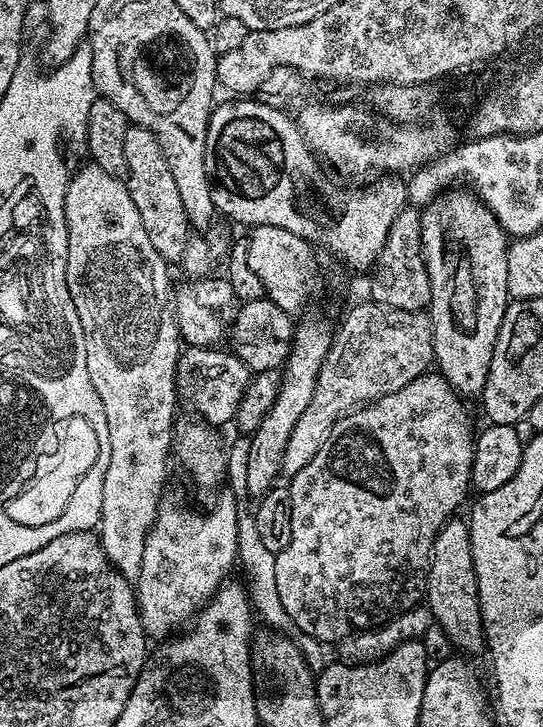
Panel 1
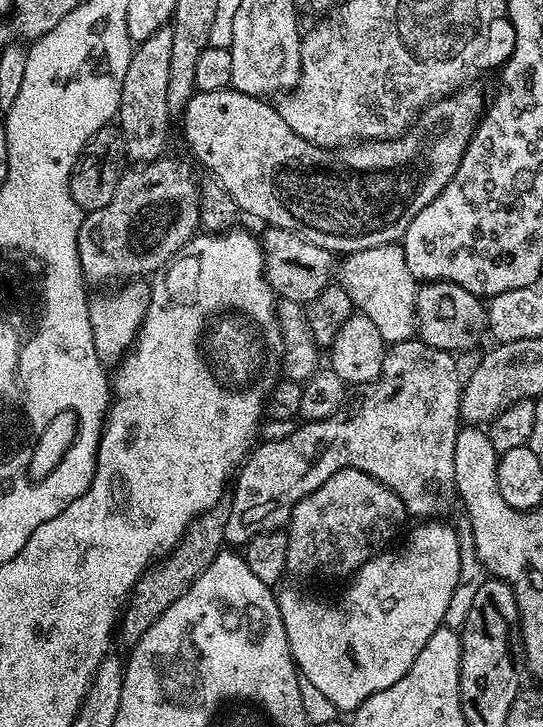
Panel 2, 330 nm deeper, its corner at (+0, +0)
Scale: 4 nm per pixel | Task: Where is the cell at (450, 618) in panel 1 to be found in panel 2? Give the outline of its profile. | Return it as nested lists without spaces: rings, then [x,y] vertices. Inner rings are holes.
[[[419,338],[403,340],[400,344],[393,344],[385,351],[384,370],[381,376],[378,377],[373,384],[363,385],[363,387],[357,391],[360,393],[358,393],[353,400],[351,397],[351,399],[345,403],[344,407],[337,410],[330,418],[309,420],[301,423],[294,430],[294,434],[290,434],[290,438],[264,440],[263,442],[257,443],[254,450],[248,453],[244,463],[240,465],[238,475],[234,480],[234,487],[230,492],[228,517],[226,518],[226,534],[224,535],[225,541],[232,546],[243,546],[250,542],[250,538],[254,538],[254,534],[258,534],[259,532],[274,532],[283,529],[285,525],[287,525],[288,519],[292,517],[292,511],[298,501],[309,496],[314,490],[318,490],[318,486],[322,486],[322,482],[326,482],[326,478],[330,478],[336,472],[341,472],[347,468],[357,468],[366,474],[370,474],[375,480],[381,480],[394,494],[398,494],[398,498],[404,503],[405,513],[412,515],[413,512],[414,515],[420,516],[416,518],[443,517],[443,512],[451,506],[452,500],[454,504],[454,501],[457,499],[456,483],[454,482],[454,442],[462,427],[462,421],[460,419],[462,372],[460,376],[459,370],[456,369],[456,360],[457,357],[453,355],[453,353],[438,350],[434,346],[425,344],[424,341]]]

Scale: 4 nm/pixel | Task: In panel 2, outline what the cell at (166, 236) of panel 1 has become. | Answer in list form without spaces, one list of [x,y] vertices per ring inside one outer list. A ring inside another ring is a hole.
[[[171,27],[159,28],[150,38],[139,41],[135,45],[130,66],[126,66],[126,78],[122,82],[120,95],[120,110],[118,113],[118,127],[124,135],[124,151],[129,161],[136,164],[149,164],[151,160],[159,160],[165,155],[164,147],[168,144],[168,119],[170,113],[166,102],[166,86],[170,86],[170,57],[174,34]]]

